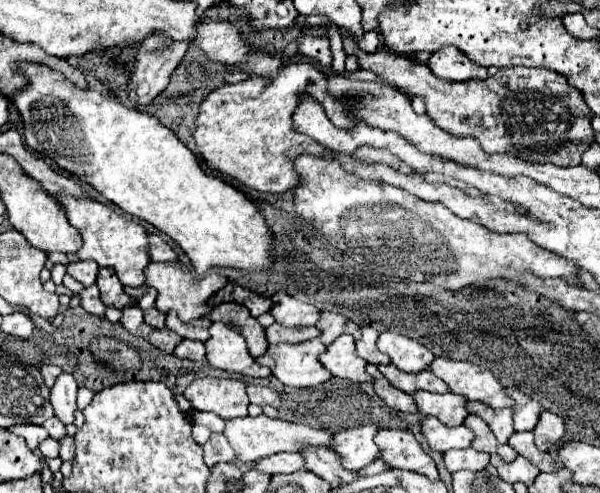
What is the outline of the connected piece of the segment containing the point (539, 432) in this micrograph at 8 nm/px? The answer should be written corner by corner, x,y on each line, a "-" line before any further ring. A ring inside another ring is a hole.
542,410
538,426
534,428
534,444
538,450
548,452
564,436
564,422
548,410

